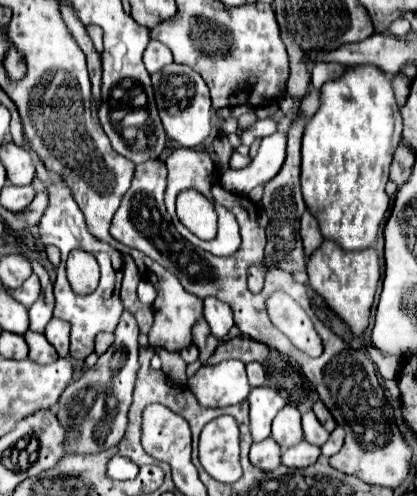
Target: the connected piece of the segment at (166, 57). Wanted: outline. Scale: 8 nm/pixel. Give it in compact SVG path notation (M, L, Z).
M152 40L144 52L144 64L146 64L146 70L150 74L156 74L160 72L164 66L172 64L172 52L168 46L164 46L162 42L156 42Z

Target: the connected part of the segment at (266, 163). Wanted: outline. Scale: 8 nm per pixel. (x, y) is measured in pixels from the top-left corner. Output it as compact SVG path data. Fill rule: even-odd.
M274 132L272 136L266 136L260 142L258 154L252 158L250 166L246 166L244 170L228 170L222 174L222 186L230 192L240 192L240 194L248 194L252 188L256 188L258 184L266 184L268 180L272 180L278 170L284 164L284 156L286 156L286 134Z

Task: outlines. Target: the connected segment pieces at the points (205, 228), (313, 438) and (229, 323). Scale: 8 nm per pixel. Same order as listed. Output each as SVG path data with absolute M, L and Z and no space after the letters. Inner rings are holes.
M186 190L176 198L176 212L180 222L200 240L216 236L216 212L208 198L196 190Z
M306 412L302 414L302 430L304 430L304 438L314 444L314 446L322 446L328 440L328 432L324 430L324 426L318 422L318 418L314 416L314 412Z
M206 298L204 300L204 318L210 326L212 336L216 336L218 342L222 342L230 328L234 326L234 318L232 318L232 310L228 304L216 300L216 298Z

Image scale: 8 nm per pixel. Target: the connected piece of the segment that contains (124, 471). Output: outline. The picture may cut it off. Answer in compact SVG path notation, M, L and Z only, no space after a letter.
M114 456L110 462L108 462L108 470L106 470L106 476L112 478L112 480L130 480L138 474L138 466L130 460L130 458L124 458L124 456Z

